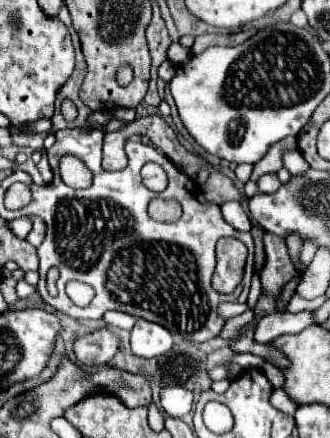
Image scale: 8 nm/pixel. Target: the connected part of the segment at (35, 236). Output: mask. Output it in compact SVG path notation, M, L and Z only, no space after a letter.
M29 217L31 223L33 223L33 229L31 233L27 235L27 241L33 245L33 247L39 247L43 237L45 237L45 223L39 219L39 217Z

